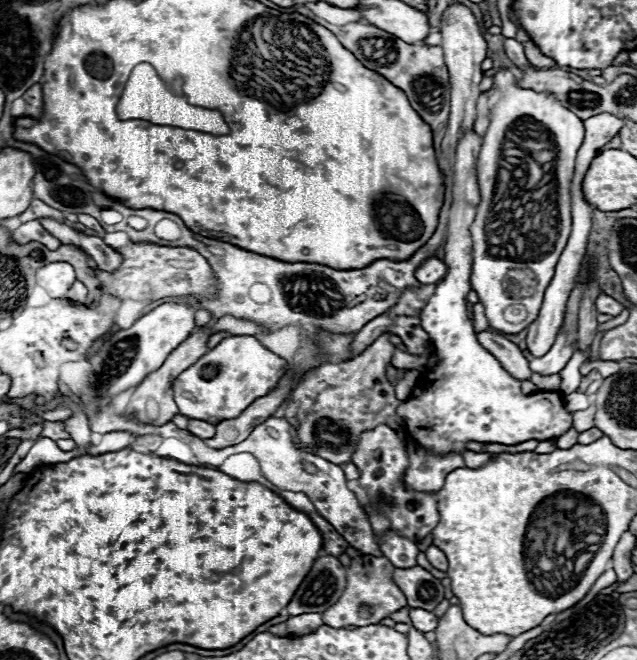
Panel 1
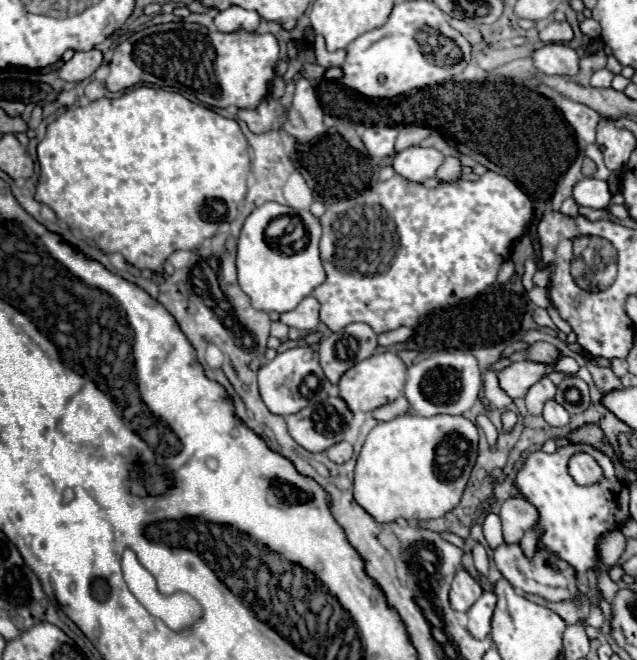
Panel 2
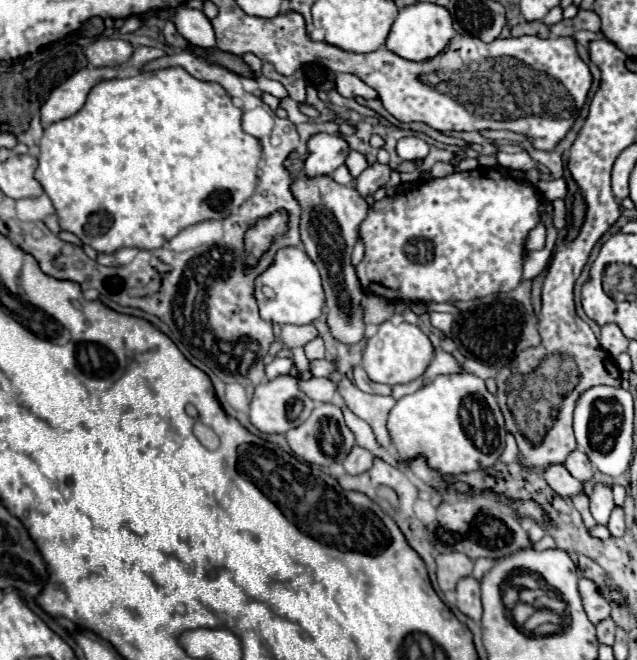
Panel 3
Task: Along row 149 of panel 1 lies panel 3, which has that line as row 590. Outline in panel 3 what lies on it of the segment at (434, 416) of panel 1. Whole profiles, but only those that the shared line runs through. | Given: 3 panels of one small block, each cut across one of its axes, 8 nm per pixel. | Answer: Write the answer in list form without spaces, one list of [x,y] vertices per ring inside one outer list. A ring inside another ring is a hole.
[[[464,578],[458,582],[456,588],[456,606],[462,614],[466,614],[468,618],[476,620],[476,624],[480,624],[482,618],[482,604],[480,604],[480,584],[474,578]]]

